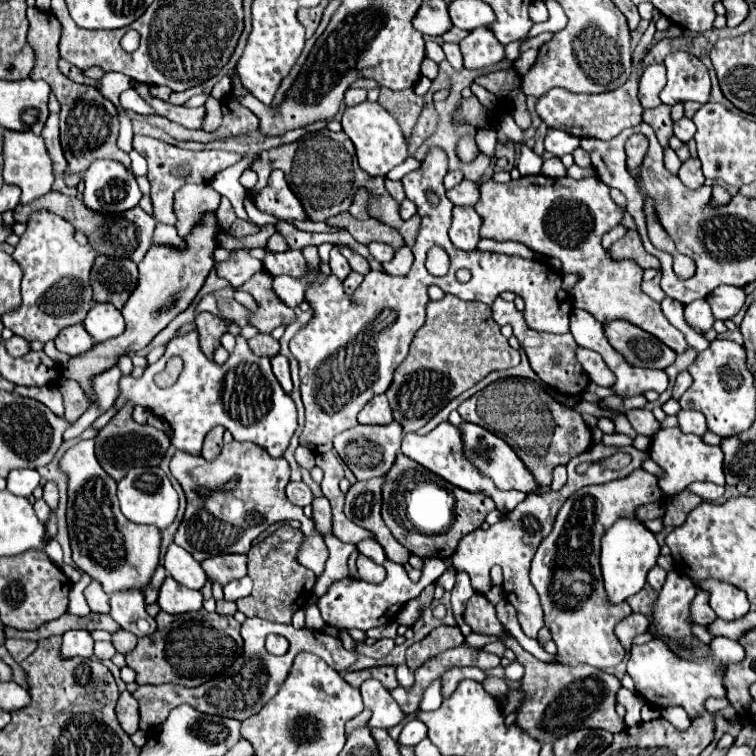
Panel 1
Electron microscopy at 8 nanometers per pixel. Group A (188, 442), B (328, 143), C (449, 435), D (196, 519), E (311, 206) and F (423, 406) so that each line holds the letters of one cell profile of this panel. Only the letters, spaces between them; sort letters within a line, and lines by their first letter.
A
B E
C
D
F

